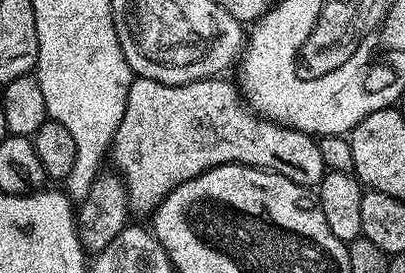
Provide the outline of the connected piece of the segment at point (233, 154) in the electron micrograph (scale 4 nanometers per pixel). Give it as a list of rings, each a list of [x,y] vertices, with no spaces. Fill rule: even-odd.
[[[215,76],[212,78],[201,78],[199,82],[185,82],[179,86],[169,86],[163,82],[156,80],[148,80],[147,78],[135,77],[131,81],[128,88],[128,100],[124,108],[124,116],[120,120],[120,124],[114,133],[114,141],[112,143],[112,160],[118,164],[117,169],[120,171],[125,183],[126,192],[130,195],[130,209],[138,212],[138,210],[153,211],[155,206],[166,198],[168,192],[174,186],[179,186],[182,182],[202,174],[203,171],[210,169],[211,166],[225,166],[227,164],[237,164],[239,166],[254,166],[257,170],[271,170],[274,174],[284,176],[288,180],[292,180],[298,186],[307,188],[317,187],[322,181],[323,174],[327,173],[324,160],[320,160],[320,148],[317,141],[311,135],[306,134],[302,130],[293,130],[291,126],[283,126],[281,122],[275,122],[273,118],[263,117],[262,114],[255,112],[249,105],[238,103],[238,90],[230,82],[225,82],[225,77]]]

